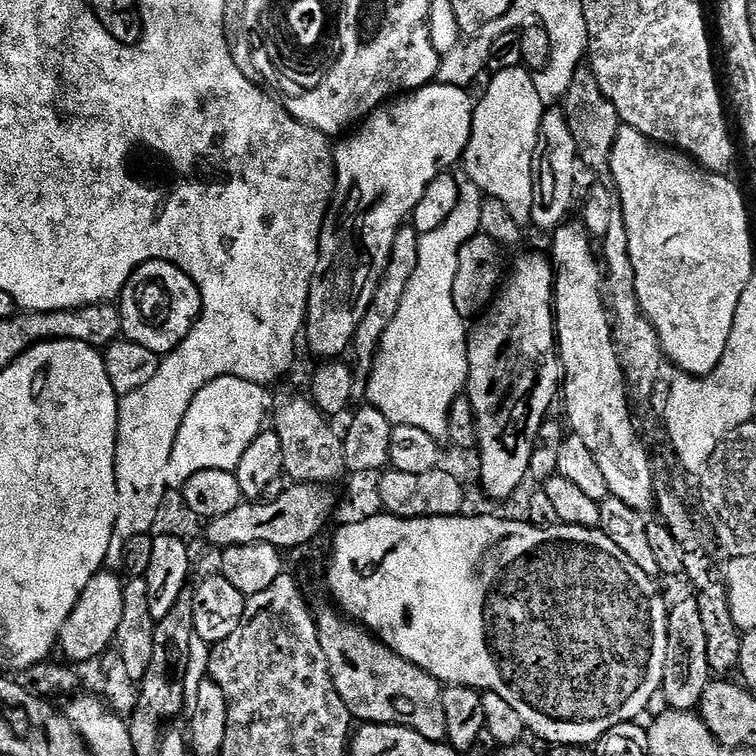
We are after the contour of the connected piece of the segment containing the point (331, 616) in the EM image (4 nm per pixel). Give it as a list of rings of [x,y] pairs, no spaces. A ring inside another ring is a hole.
[[[332,608],[315,609],[318,642],[322,642],[338,698],[346,702],[353,721],[396,724],[422,734],[422,738],[430,738],[430,742],[447,741],[446,710],[442,704],[444,688],[440,681],[414,666],[414,662],[406,662],[406,658],[394,654],[394,650],[387,648],[379,636],[369,632],[363,624]]]

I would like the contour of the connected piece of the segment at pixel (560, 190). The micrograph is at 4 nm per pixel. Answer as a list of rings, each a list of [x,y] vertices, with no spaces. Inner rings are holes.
[[[545,107],[544,117],[538,126],[538,142],[534,146],[534,158],[532,159],[532,219],[533,225],[540,228],[553,230],[564,224],[569,219],[568,211],[572,208],[572,191],[576,188],[576,168],[578,159],[575,148],[574,137],[567,125],[563,107]]]

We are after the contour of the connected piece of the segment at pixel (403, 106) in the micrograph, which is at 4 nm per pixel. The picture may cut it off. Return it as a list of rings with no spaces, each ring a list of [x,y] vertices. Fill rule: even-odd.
[[[433,82],[415,92],[401,94],[381,104],[351,133],[349,140],[341,139],[341,144],[335,145],[332,199],[324,214],[324,225],[320,227],[317,266],[308,291],[306,337],[314,355],[340,358],[353,347],[355,331],[388,264],[396,232],[405,225],[406,218],[411,217],[426,186],[449,171],[451,164],[461,163],[472,129],[474,100],[468,93],[467,87]]]

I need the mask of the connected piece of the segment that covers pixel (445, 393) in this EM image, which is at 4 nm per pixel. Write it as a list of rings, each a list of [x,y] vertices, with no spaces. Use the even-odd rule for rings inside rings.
[[[456,176],[458,182],[458,204],[450,213],[450,218],[436,230],[430,230],[419,237],[417,268],[402,295],[401,305],[393,321],[382,334],[380,349],[373,362],[372,372],[367,380],[366,400],[377,408],[392,425],[405,424],[426,430],[440,442],[448,435],[449,416],[452,404],[462,396],[468,386],[468,338],[470,328],[465,317],[458,314],[454,306],[454,274],[458,270],[458,254],[468,239],[480,232],[479,210],[482,193],[469,176]]]

